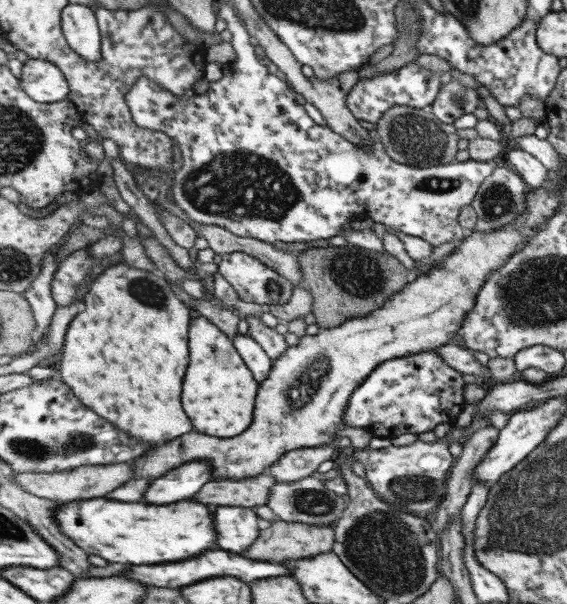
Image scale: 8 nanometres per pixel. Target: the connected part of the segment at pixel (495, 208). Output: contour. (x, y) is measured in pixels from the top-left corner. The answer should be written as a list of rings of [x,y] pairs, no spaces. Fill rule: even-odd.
[[[495,166],[495,169],[479,184],[475,197],[471,200],[471,207],[475,213],[473,230],[488,232],[511,225],[515,217],[525,211],[524,201],[529,189],[524,181],[512,169]]]

